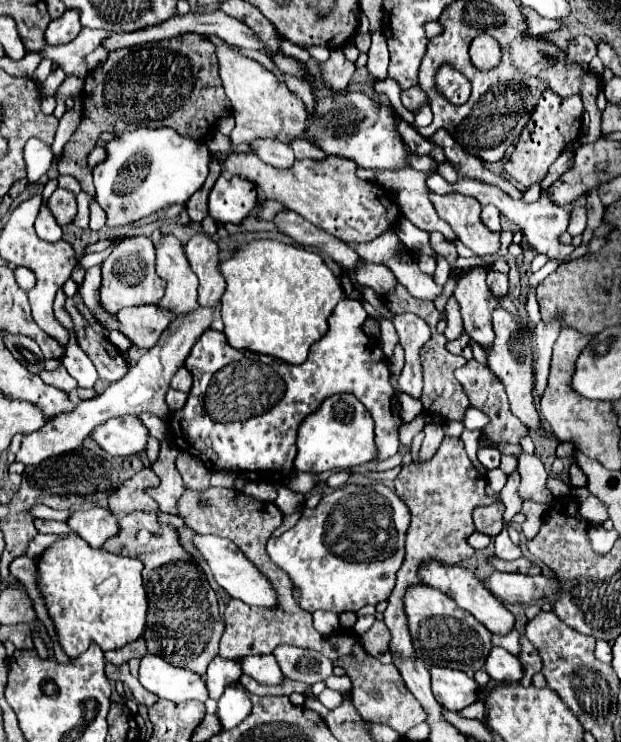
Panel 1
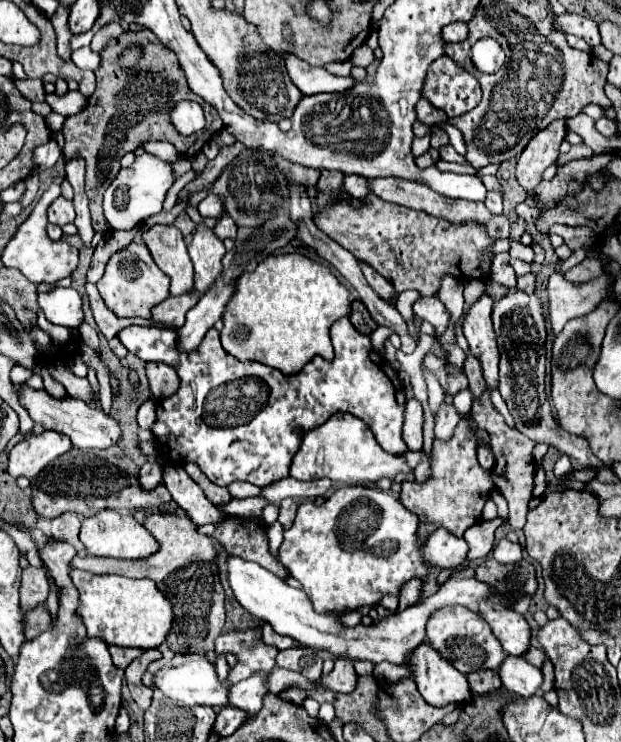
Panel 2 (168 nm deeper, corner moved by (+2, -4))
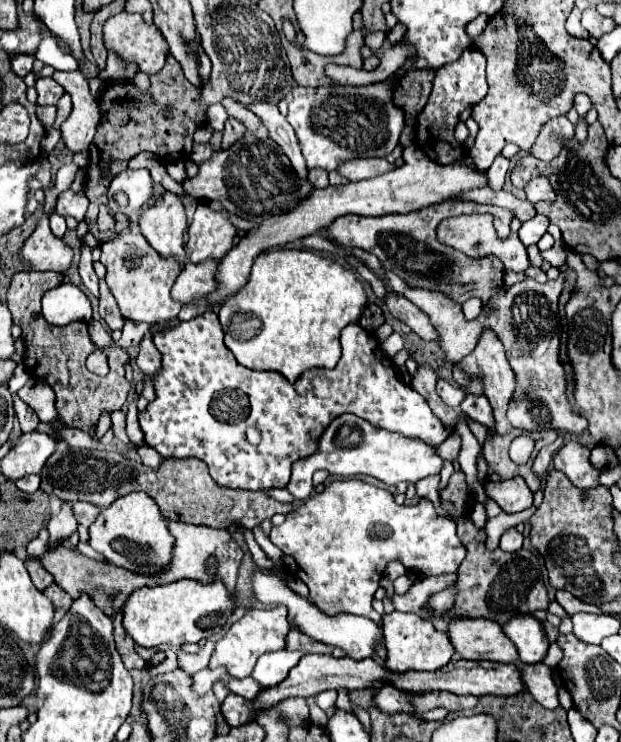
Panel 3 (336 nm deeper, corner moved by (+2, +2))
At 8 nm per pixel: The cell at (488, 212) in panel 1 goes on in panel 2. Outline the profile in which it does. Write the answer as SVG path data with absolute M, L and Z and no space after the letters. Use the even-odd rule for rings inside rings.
M490 191L488 197L486 197L486 201L484 201L484 205L486 205L486 209L488 209L492 215L500 215L500 213L502 213L502 195Z

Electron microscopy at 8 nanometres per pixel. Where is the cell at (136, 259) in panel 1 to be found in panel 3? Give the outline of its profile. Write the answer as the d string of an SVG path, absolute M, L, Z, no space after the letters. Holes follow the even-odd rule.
M124 231L112 241L104 243L100 249L102 249L100 261L108 269L106 283L126 319L156 323L156 321L172 321L178 317L182 303L172 299L170 289L180 271L184 269L184 263L180 263L174 257L170 259L160 257L154 249L150 249L150 243L138 231Z

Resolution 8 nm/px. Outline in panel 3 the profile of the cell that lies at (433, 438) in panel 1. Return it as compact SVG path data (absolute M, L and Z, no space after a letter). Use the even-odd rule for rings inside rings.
M438 379L438 385L436 385L436 389L438 389L438 395L442 397L442 401L446 403L446 405L450 405L450 407L458 407L460 403L462 403L462 399L464 399L464 391L460 389L460 387L456 387L456 385L450 385L446 379Z

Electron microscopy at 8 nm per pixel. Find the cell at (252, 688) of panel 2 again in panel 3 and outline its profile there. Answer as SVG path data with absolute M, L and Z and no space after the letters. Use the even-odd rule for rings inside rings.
M286 649L274 651L274 653L266 653L266 655L262 655L258 659L252 677L258 683L266 685L266 687L274 687L274 685L282 683L288 677L290 669L294 665L298 665L298 661L302 657L304 657L302 651L286 651Z

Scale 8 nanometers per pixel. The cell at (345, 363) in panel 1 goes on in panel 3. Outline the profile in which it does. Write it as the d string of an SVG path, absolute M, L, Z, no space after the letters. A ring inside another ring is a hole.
M208 311L188 323L180 323L174 329L154 335L154 343L162 353L162 367L154 375L156 399L138 413L144 443L154 447L162 457L196 457L210 467L212 479L230 489L272 489L286 487L290 479L290 467L302 457L310 457L318 451L320 435L342 413L352 413L366 419L374 427L396 431L406 437L420 437L428 445L438 447L454 431L448 429L428 407L426 399L416 389L402 383L400 369L382 353L378 339L364 331L358 323L350 323L342 329L342 359L334 369L316 369L304 373L296 383L288 383L274 371L252 371L234 359L224 345L224 333L220 329L218 315ZM256 427L262 433L260 445L252 447L246 439L246 429Z

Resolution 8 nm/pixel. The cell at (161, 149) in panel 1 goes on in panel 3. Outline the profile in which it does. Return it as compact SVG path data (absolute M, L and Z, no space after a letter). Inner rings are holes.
M124 169L118 173L108 189L108 207L114 213L132 215L152 197L152 177L146 169Z

